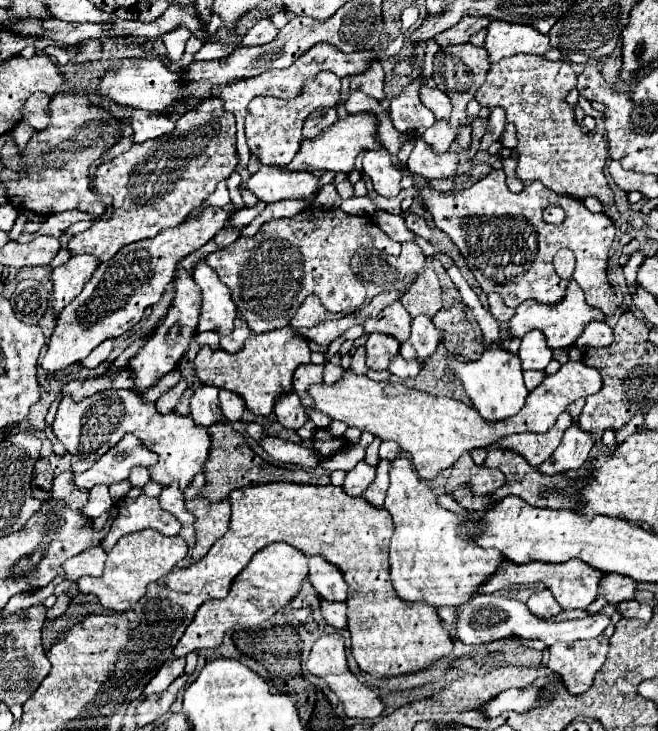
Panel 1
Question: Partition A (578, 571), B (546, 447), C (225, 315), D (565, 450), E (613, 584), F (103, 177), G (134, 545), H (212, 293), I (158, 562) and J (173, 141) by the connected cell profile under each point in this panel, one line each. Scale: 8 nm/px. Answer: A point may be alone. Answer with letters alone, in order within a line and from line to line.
A
B
C H
D
E
F J
G I

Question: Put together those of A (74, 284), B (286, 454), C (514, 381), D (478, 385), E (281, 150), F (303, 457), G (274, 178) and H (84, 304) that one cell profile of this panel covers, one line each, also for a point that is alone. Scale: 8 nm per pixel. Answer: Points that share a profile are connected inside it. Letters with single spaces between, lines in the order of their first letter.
A
B F
C D
E
G
H

